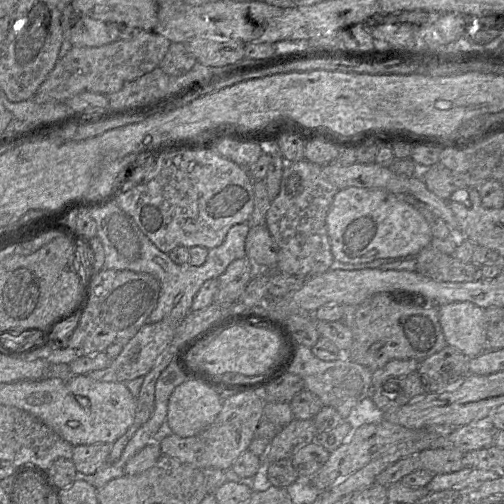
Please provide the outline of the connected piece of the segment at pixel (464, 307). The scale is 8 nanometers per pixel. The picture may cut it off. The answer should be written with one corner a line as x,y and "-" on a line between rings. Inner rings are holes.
453,302
437,307
439,322
448,346
457,348
469,359
486,351
485,309
471,302

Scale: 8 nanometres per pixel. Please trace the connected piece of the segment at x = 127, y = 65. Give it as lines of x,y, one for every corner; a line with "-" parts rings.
139,30
129,40
119,39
101,47
76,47
59,58
54,69
37,90
33,99
37,103
61,102
81,92
103,95
115,93
127,83
157,68
170,46
164,36
152,31

